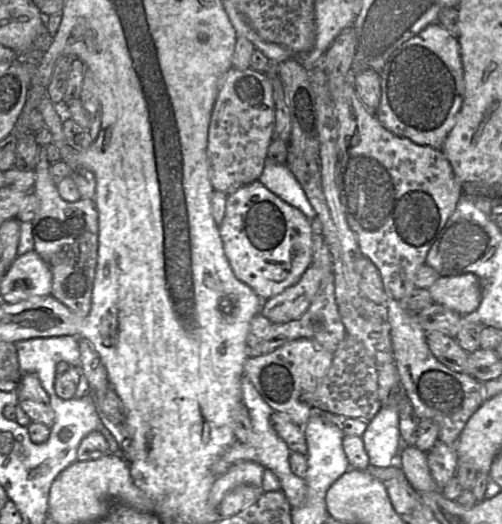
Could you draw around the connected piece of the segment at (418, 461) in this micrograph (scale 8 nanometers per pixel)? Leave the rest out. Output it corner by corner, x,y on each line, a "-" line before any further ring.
407,446
401,455
401,468
408,482
418,493
441,492
431,476
426,453
414,446

